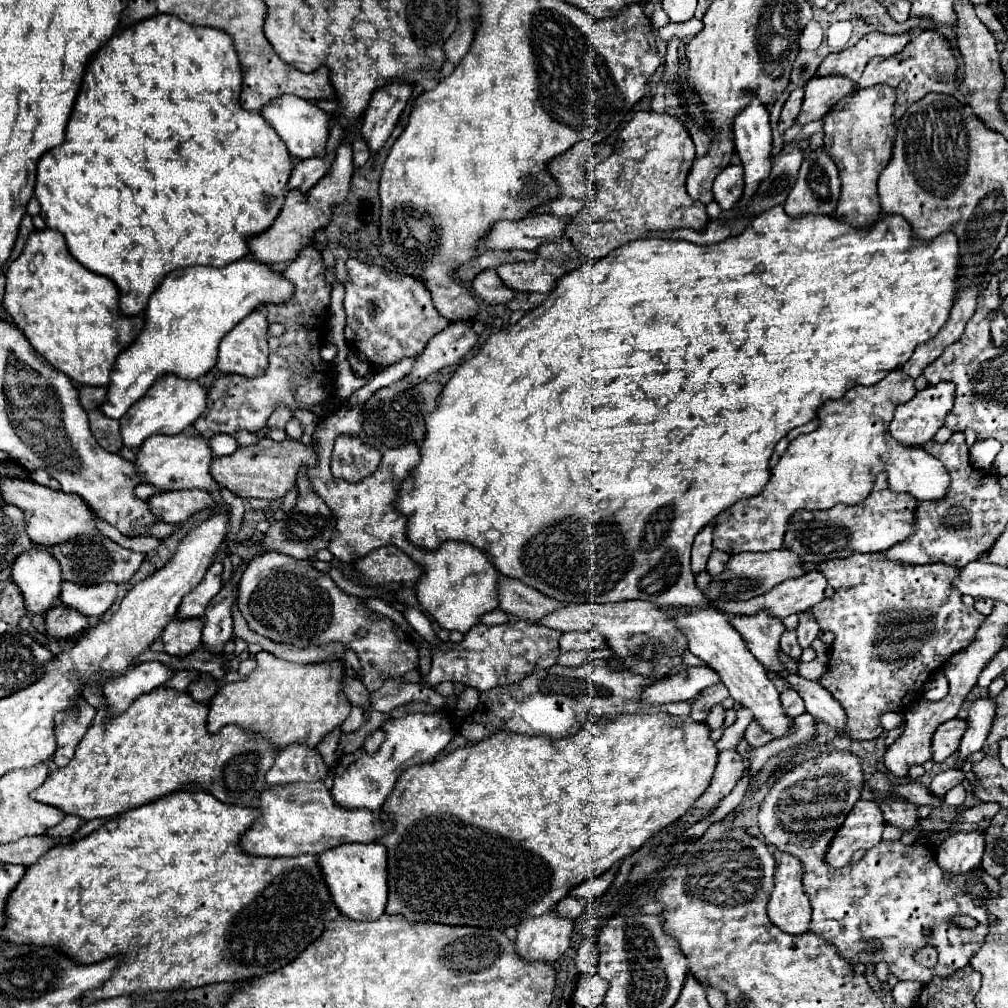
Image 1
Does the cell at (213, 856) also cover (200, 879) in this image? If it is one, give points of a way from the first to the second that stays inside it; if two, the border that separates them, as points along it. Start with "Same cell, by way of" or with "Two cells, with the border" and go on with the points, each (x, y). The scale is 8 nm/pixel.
Same cell, by way of (207, 871)

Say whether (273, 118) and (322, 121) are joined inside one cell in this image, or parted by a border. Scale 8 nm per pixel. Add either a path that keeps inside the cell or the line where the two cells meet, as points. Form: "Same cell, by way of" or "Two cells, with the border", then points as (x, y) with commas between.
Same cell, by way of (305, 126)

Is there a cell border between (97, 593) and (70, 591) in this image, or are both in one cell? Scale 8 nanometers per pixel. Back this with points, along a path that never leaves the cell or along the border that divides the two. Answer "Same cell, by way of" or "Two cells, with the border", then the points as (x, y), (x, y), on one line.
Same cell, by way of (83, 596)

